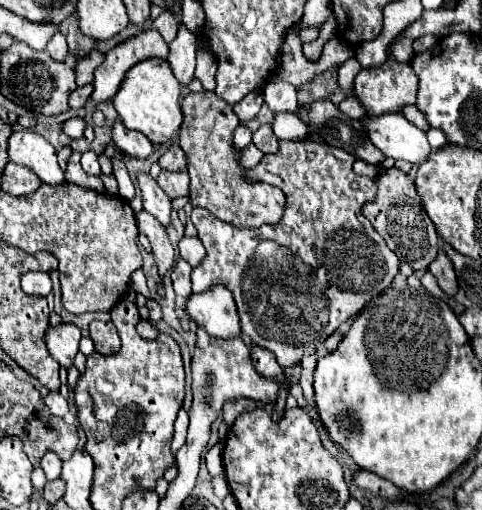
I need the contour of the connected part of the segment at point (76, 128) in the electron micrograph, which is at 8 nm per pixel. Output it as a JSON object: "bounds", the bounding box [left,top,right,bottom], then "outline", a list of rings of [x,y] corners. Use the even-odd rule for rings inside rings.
{"bounds":[65,118,85,138],"outline":[[[71,118],[65,122],[65,132],[71,136],[71,138],[83,138],[83,132],[85,132],[85,120],[83,118]]]}

